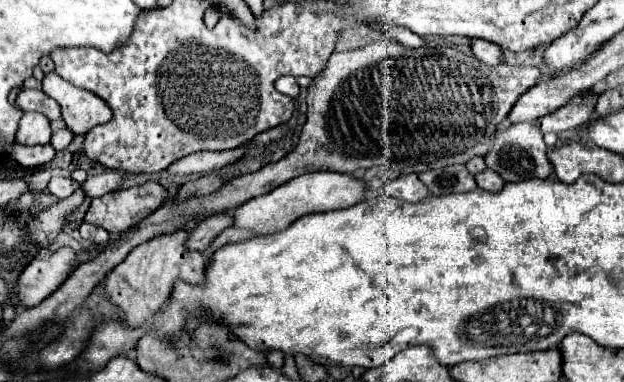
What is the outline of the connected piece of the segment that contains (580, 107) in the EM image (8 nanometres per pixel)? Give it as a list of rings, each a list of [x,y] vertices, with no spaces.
[[[583,90],[577,96],[573,96],[563,108],[559,108],[553,114],[547,114],[543,118],[537,120],[539,130],[543,134],[547,132],[555,132],[561,134],[565,130],[583,126],[587,122],[591,122],[593,112],[595,112],[595,104],[597,104],[597,94],[591,90]]]

